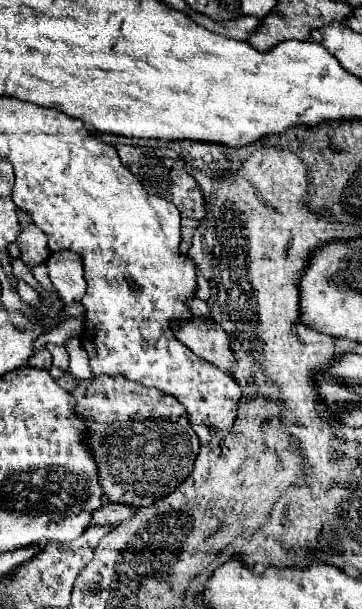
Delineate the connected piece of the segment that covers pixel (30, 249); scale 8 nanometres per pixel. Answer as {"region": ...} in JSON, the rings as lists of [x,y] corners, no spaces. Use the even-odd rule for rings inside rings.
{"region":[[[19,213],[19,219],[21,219],[21,235],[17,237],[17,245],[21,249],[21,261],[27,265],[27,267],[33,267],[41,261],[45,261],[51,251],[47,249],[47,239],[45,239],[45,233],[43,231],[37,231],[37,227],[33,227],[33,223],[29,223],[29,219],[25,219],[25,215]]]}

